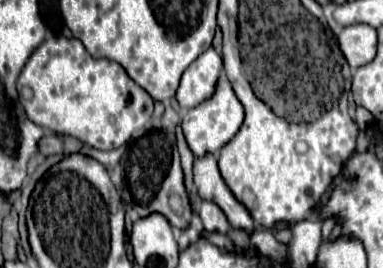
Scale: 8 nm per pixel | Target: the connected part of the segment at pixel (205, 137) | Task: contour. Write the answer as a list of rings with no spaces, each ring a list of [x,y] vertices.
[[[221,76],[219,84],[217,84],[217,92],[213,94],[213,98],[209,98],[207,102],[191,108],[185,116],[183,116],[183,134],[187,140],[187,146],[191,148],[195,158],[207,156],[207,154],[219,154],[219,150],[231,142],[231,138],[239,132],[241,124],[245,118],[245,110],[243,104],[239,102],[239,98],[235,96],[231,84],[227,82],[225,76]]]

